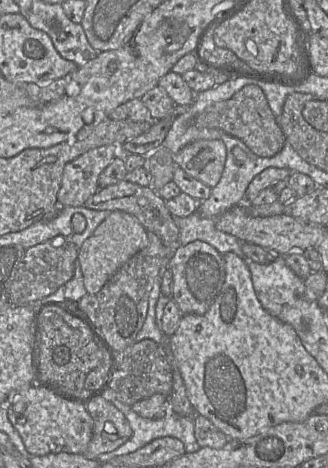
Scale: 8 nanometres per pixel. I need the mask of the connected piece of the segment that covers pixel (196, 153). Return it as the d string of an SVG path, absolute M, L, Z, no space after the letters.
M219 139L194 141L174 155L174 162L184 172L210 188L218 184L225 161L226 147Z

